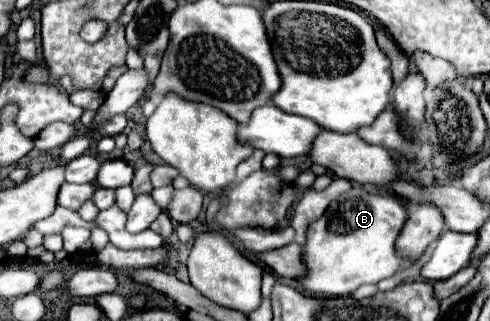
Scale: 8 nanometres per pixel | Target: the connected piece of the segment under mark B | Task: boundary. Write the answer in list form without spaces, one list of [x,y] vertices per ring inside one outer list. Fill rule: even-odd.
[[[352,186],[346,194],[336,198],[328,212],[310,224],[308,228],[308,240],[302,246],[302,264],[306,268],[306,274],[298,278],[300,286],[312,294],[322,298],[338,298],[338,296],[350,296],[356,288],[362,284],[378,284],[384,278],[390,278],[402,264],[394,252],[394,242],[402,230],[402,224],[406,220],[406,208],[398,196],[392,196],[390,192],[378,192],[370,190],[368,186]]]

